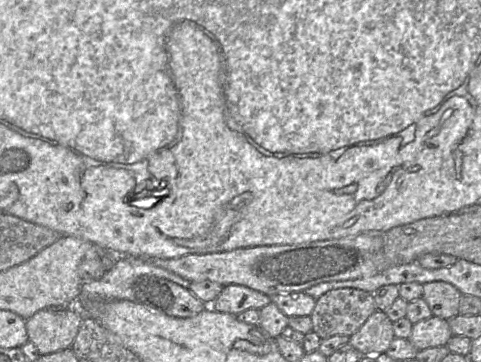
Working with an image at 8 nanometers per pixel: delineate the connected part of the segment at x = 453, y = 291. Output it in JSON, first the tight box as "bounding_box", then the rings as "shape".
{"bounding_box":[422,281,462,320],"shape":[[[433,281],[422,285],[422,298],[433,316],[450,320],[459,314],[458,308],[462,294],[456,287],[444,281]]]}

